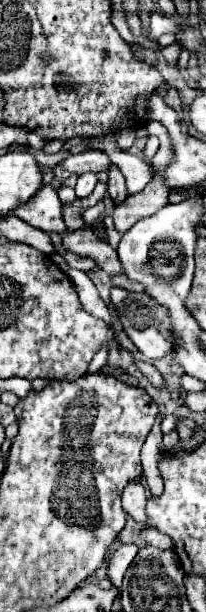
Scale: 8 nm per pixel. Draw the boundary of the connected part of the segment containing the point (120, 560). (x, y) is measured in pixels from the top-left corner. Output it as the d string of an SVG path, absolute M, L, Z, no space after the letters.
M123 544L111 558L111 564L109 564L109 578L111 582L119 588L121 586L121 580L123 580L123 574L127 570L127 566L133 562L133 558L137 556L137 550L139 546L137 544Z

